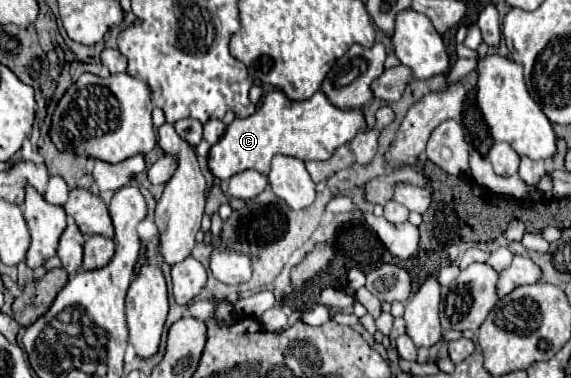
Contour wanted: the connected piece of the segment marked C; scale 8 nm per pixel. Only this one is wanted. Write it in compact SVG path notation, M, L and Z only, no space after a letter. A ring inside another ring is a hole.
M276 89L264 97L254 115L234 119L234 123L228 125L222 139L212 145L208 167L218 179L230 179L246 169L256 169L262 175L268 175L274 155L290 155L302 161L326 161L340 145L348 145L360 131L366 131L362 109L338 109L322 91L316 91L304 101L290 101L280 89Z

